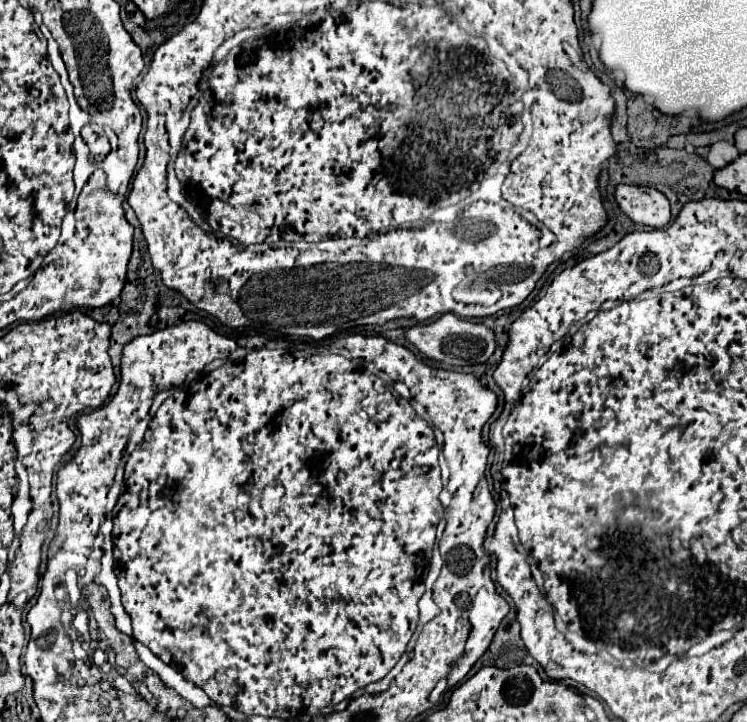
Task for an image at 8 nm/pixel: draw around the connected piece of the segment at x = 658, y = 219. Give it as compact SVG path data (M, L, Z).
M616 185L614 199L632 223L658 229L666 227L672 219L668 199L654 187Z

